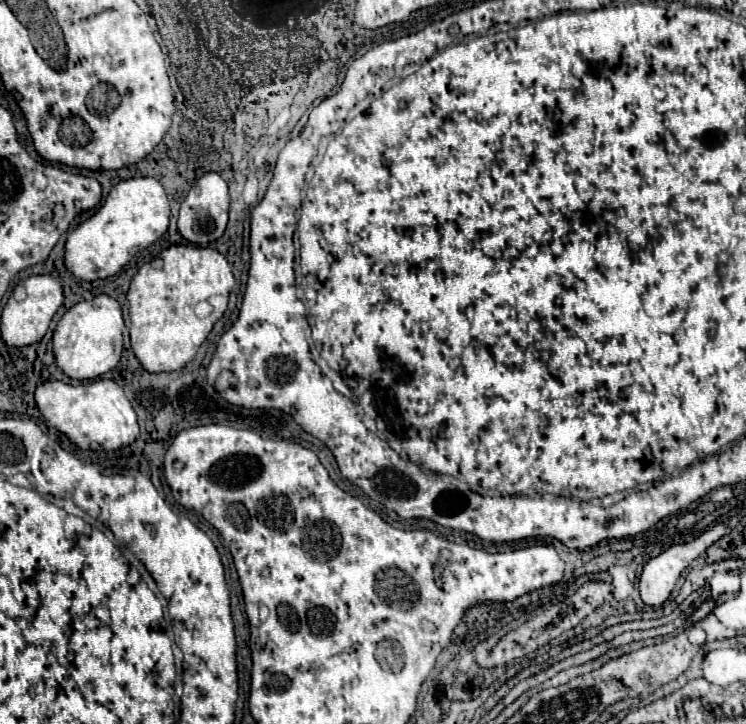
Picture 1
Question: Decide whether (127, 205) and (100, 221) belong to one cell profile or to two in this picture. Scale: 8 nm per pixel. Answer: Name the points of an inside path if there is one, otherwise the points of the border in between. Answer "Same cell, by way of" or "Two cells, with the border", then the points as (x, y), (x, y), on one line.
Same cell, by way of (104, 217)

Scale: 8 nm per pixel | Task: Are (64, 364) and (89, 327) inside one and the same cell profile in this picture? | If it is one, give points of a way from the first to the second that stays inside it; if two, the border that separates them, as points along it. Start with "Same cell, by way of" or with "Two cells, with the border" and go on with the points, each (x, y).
Same cell, by way of (75, 359), (87, 327)

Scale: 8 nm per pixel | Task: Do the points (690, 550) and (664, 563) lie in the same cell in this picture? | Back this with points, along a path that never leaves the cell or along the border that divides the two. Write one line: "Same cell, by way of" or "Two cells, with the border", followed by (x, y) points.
Same cell, by way of (675, 551)

